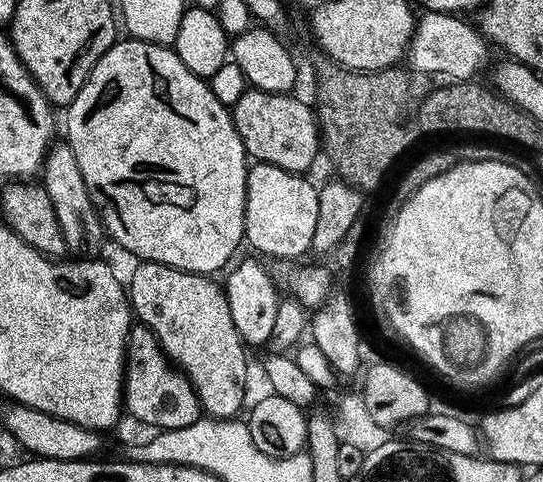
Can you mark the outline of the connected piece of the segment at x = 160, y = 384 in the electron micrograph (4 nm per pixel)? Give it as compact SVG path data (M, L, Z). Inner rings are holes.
M135 322L126 338L124 356L124 411L150 427L169 433L192 425L203 414L202 404L189 379L166 357L150 328Z

